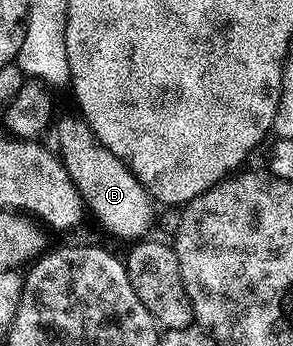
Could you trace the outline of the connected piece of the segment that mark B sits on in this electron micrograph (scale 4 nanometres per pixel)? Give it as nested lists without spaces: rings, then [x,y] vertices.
[[[72,114],[66,115],[61,122],[59,119],[54,131],[56,130],[56,142],[60,145],[58,157],[64,163],[64,170],[70,176],[74,188],[80,193],[87,213],[91,217],[93,214],[100,221],[101,228],[116,238],[143,239],[147,235],[144,233],[151,228],[152,221],[156,218],[157,207],[153,198],[134,176],[134,172],[130,172],[130,168],[126,168],[126,164],[122,164],[122,160],[118,160],[118,156],[110,152],[110,148],[98,141],[84,119]]]

